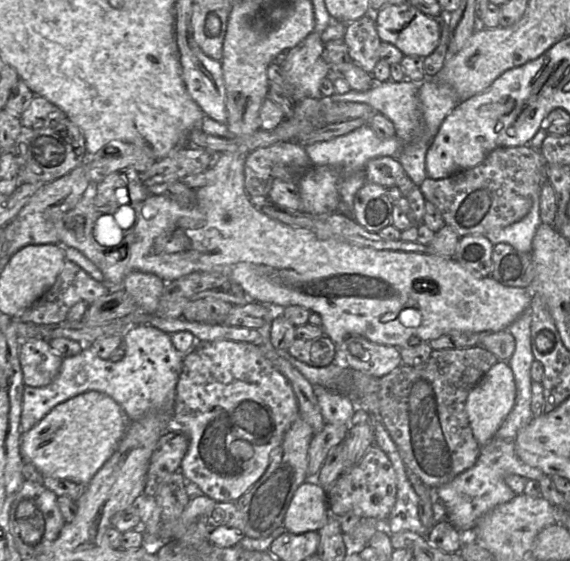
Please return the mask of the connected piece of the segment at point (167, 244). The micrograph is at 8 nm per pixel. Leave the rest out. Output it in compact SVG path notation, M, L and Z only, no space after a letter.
M224 152L219 155L212 154L213 163L205 170L206 184L203 187L195 190L196 202L192 206L182 206L166 196L154 194L150 194L142 202L129 204L133 209L133 224L130 228L125 230L123 229L123 232L125 233L125 258L119 257L120 249L109 252L109 250L100 247L94 239L94 226L101 213L99 213L94 206L96 183L89 182L81 200L63 217L63 228L61 231L59 245L63 247L73 247L79 250L98 267L103 274L105 283L117 287L122 287L124 277L132 271L141 271L153 274L162 279L165 283L195 271L220 272L229 276L232 281L238 284L242 288L244 295L249 298L250 302L272 304L284 308L290 305L299 305L313 313L318 313L322 319L321 326L324 330L324 333L335 344L343 343L345 339L351 335L360 335L374 343L402 348L409 346L409 340L412 336L418 337L422 342L429 342L451 331L463 331L471 333L498 332L507 329L526 309L530 307L532 300L531 290L522 287L505 286L494 280L491 276L477 277L472 272L464 268L454 258L441 257L434 254L377 250L371 247L359 247L351 245L338 239L323 240L318 238L310 230L291 227L268 217L253 205L249 195L245 191L244 161L246 154L248 153Z

